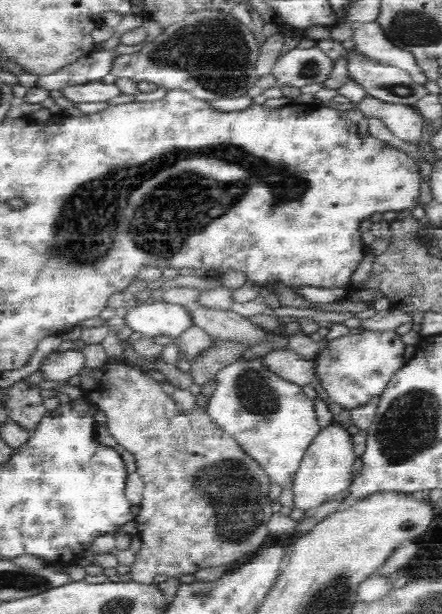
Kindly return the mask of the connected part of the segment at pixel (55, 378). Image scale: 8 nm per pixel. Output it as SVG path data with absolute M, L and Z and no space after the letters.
M53 351L43 359L38 370L45 382L65 382L71 376L75 376L83 365L85 365L85 358L81 352Z

